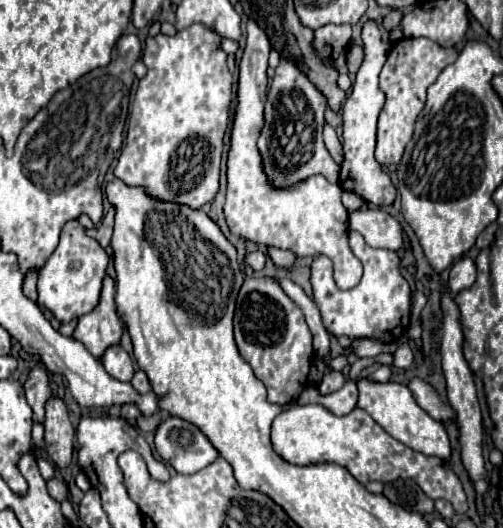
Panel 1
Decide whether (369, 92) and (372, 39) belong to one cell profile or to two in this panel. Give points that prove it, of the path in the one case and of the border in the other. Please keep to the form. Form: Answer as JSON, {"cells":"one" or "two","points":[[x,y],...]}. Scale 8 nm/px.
{"cells":"one","points":[[370,88]]}

